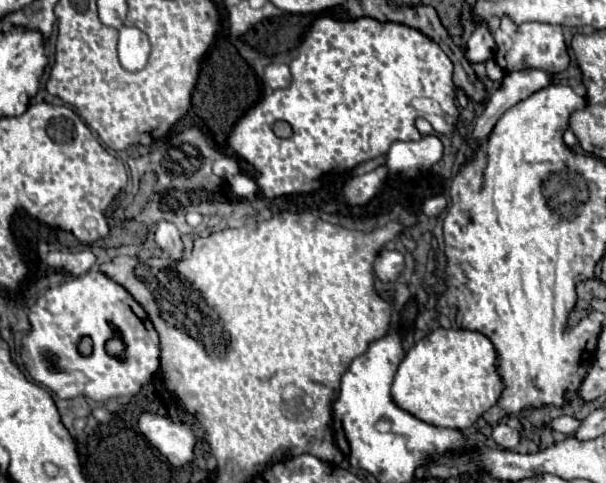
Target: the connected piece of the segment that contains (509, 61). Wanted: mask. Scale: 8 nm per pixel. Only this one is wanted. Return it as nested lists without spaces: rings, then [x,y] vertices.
[[[503,17],[499,29],[495,31],[495,43],[497,43],[495,61],[505,73],[541,69],[545,73],[557,75],[569,67],[569,53],[567,53],[565,37],[559,25],[549,25],[549,23],[539,23],[539,21],[513,25],[509,17]]]

